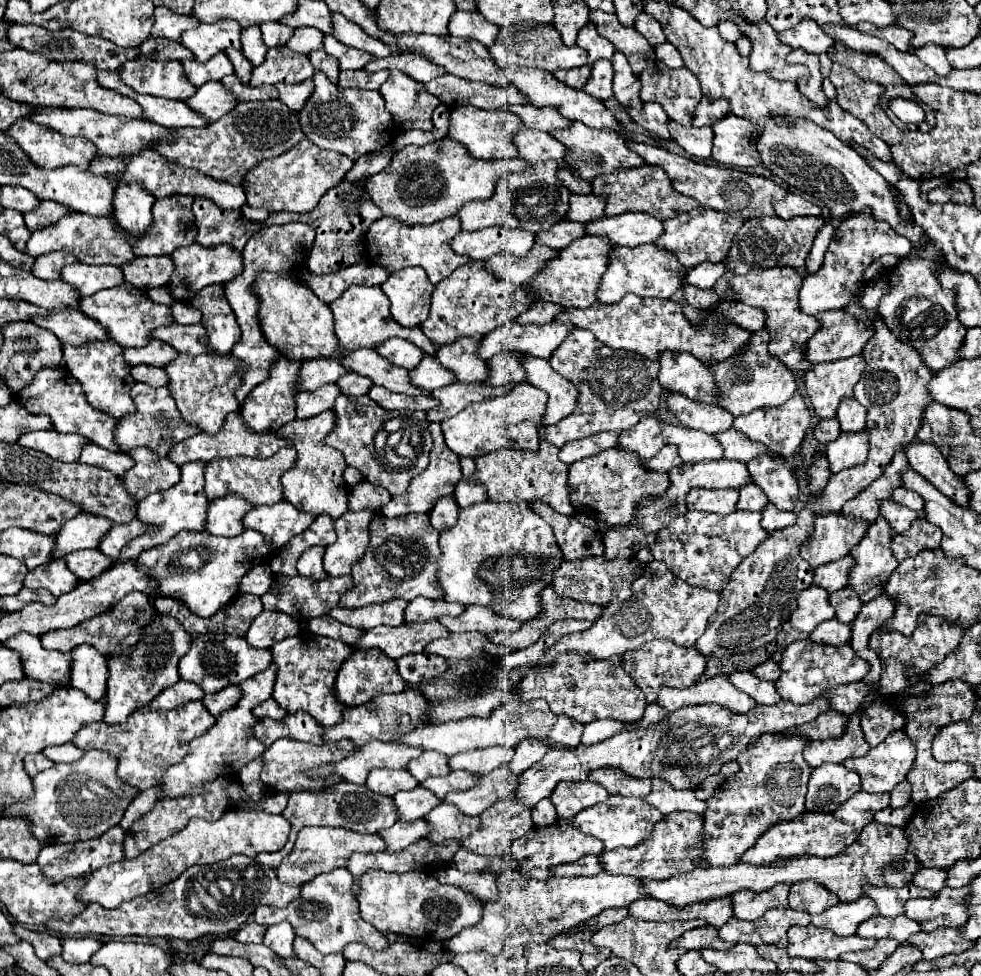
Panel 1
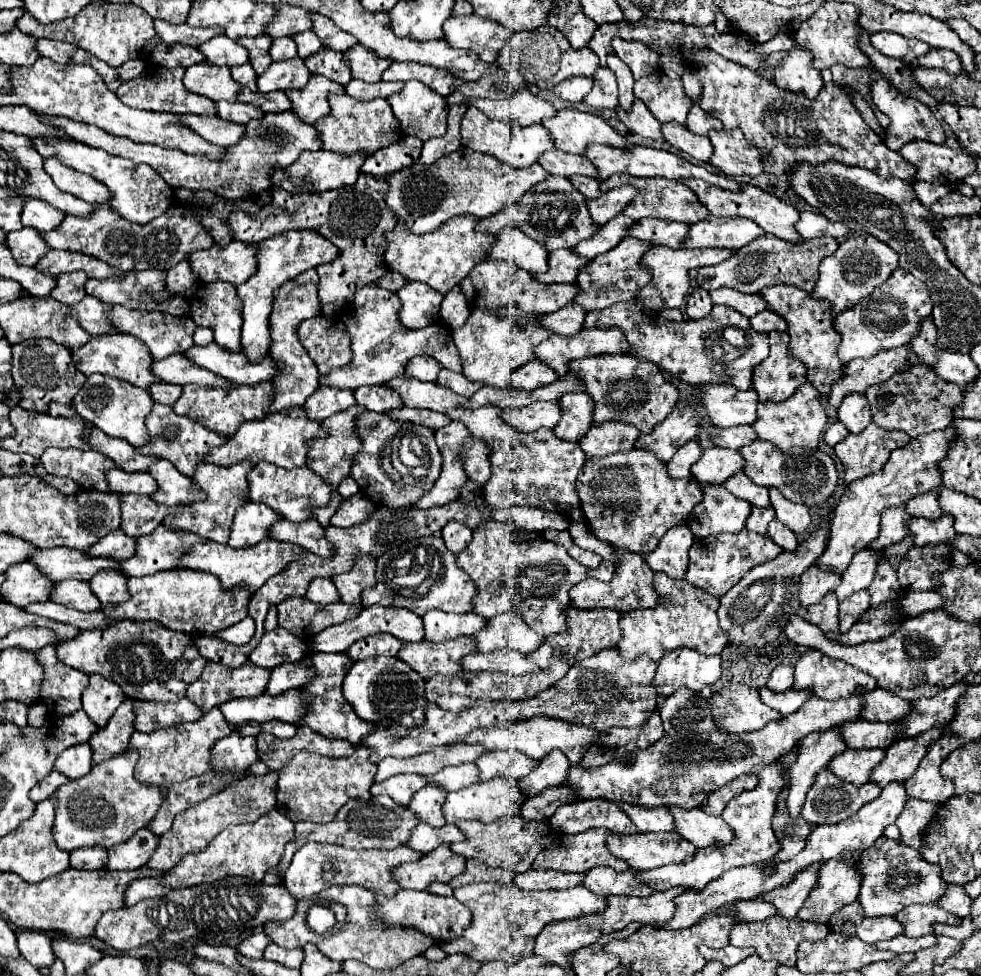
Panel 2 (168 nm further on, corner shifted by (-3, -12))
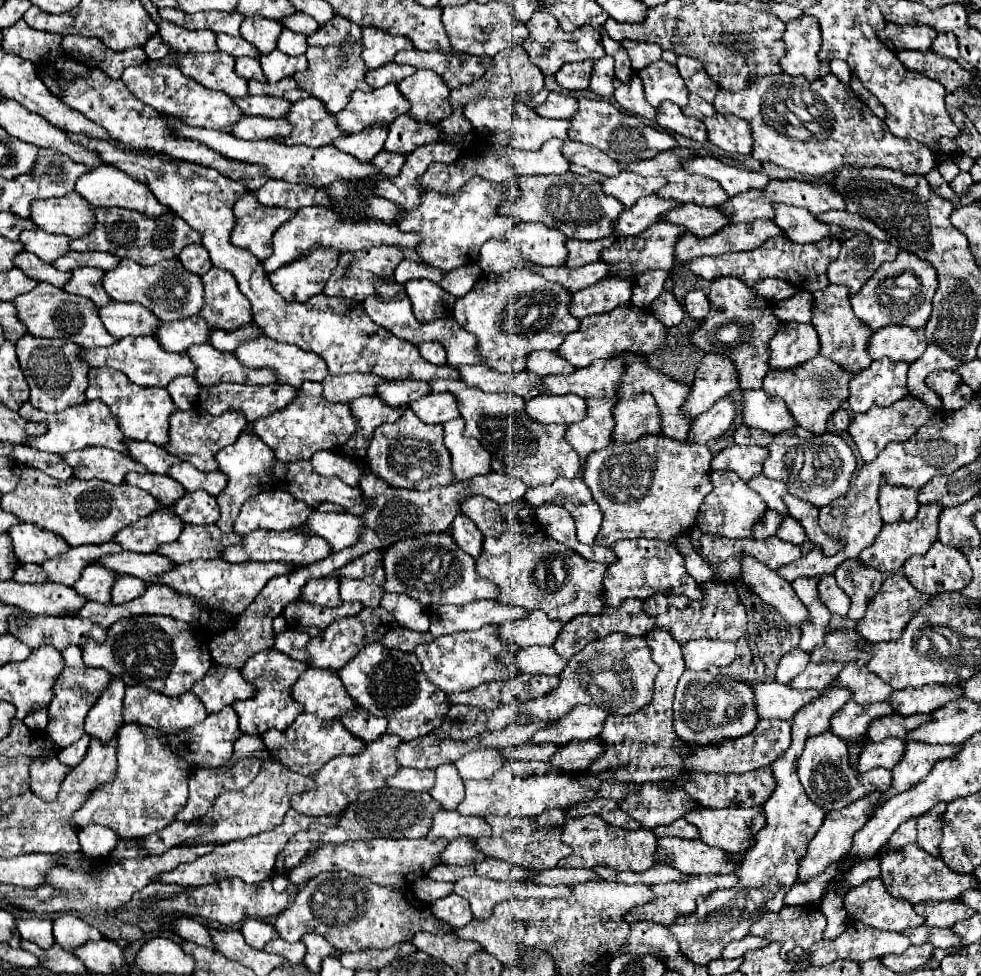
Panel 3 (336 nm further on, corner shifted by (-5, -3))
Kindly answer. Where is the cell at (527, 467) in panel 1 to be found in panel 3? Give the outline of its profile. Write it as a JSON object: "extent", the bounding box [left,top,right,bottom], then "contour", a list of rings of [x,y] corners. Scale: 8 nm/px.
{"extent":[430,380,580,486],"contour":[[[432,380],[430,392],[450,392],[458,400],[460,414],[466,420],[466,436],[474,436],[492,456],[492,472],[504,472],[520,478],[526,486],[552,484],[558,478],[576,478],[580,474],[580,456],[564,440],[566,424],[540,424],[526,416],[524,398],[508,392],[480,392],[468,388],[462,380]]]}

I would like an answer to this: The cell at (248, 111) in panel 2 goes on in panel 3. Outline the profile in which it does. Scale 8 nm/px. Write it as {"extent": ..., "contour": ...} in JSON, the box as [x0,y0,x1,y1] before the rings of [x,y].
{"extent":[234,96,290,118],"contour":[[[246,96],[246,98],[234,100],[234,104],[244,114],[266,116],[266,118],[284,118],[284,112],[288,112],[290,108],[290,102],[274,96]]]}

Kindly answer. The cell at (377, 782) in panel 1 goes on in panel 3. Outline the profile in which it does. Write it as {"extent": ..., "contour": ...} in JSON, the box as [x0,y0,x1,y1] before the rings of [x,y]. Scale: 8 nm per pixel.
{"extent":[386,768,434,790],"contour":[[[400,768],[394,776],[386,778],[386,786],[390,788],[400,788],[400,790],[426,790],[428,786],[432,788],[434,784],[434,770],[414,770],[414,768]]]}

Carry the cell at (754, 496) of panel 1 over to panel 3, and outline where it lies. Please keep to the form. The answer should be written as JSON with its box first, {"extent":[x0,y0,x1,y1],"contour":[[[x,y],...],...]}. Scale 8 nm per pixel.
{"extent":[752,508,782,538],"contour":[[[768,508],[768,510],[764,512],[764,516],[760,518],[760,522],[756,522],[756,524],[752,526],[752,536],[754,536],[754,538],[774,536],[774,534],[776,534],[776,528],[780,526],[780,520],[782,520],[782,514]]]}

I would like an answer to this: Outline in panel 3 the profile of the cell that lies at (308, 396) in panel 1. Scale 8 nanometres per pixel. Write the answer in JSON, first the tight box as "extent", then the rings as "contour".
{"extent":[320,374,384,402],"contour":[[[328,374],[320,382],[324,388],[322,396],[328,402],[352,402],[360,396],[376,394],[374,386],[380,380],[384,380],[384,378],[372,376],[372,374],[342,374],[342,376]]]}

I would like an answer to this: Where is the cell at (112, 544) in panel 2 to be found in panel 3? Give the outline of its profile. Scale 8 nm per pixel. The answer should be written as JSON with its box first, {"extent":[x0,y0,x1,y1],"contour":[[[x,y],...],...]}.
{"extent":[114,512,184,554],"contour":[[[152,512],[150,516],[144,516],[144,520],[122,528],[114,536],[114,542],[124,550],[150,554],[156,550],[156,544],[176,540],[182,526],[184,522],[178,516],[172,516],[172,512]]]}

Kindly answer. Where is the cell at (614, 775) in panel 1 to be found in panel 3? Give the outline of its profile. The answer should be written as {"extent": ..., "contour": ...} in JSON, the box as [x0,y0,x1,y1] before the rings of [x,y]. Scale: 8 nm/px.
{"extent":[652,818,700,838],"contour":[[[684,818],[680,820],[674,820],[672,824],[666,824],[666,826],[656,826],[652,828],[654,836],[660,838],[660,836],[678,836],[678,838],[700,838],[700,834],[696,832],[696,828],[692,824],[688,824]]]}

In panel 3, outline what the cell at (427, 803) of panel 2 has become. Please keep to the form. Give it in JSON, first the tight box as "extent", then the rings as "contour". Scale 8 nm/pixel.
{"extent":[428,764,464,810],"contour":[[[454,764],[436,768],[436,784],[428,790],[428,794],[442,806],[442,810],[456,810],[456,804],[460,804],[464,796],[464,782]]]}

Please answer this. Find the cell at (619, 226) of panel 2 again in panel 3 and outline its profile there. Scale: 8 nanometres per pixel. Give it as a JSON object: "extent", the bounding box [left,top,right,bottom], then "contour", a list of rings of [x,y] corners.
{"extent":[614,194,676,236],"contour":[[[654,194],[646,196],[644,200],[638,200],[632,208],[626,208],[618,216],[614,224],[614,234],[616,236],[636,236],[640,234],[640,230],[648,228],[648,224],[654,224],[660,212],[668,212],[668,208],[676,208],[676,204],[672,204],[670,200],[660,200]]]}

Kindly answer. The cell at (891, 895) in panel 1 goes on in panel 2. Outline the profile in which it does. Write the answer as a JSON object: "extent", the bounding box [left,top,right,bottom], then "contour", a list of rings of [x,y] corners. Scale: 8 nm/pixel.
{"extent":[898,905,962,937],"contour":[[[910,905],[900,915],[898,921],[904,923],[904,933],[908,937],[922,937],[934,931],[934,925],[960,925],[962,919],[946,913],[940,905]]]}

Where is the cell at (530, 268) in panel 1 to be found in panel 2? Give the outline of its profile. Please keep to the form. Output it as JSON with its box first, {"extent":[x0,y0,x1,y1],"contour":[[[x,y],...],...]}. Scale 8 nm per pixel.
{"extent":[536,249,588,283],"contour":[[[558,249],[550,253],[548,271],[538,273],[536,279],[542,283],[576,283],[576,277],[584,265],[588,265],[586,257],[578,257],[572,249]]]}

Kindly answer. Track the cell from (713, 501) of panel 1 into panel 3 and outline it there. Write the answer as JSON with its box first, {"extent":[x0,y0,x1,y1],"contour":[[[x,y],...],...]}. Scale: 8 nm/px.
{"extent":[696,472,766,538],"contour":[[[712,472],[710,480],[714,484],[714,490],[704,498],[696,516],[696,524],[700,526],[700,530],[706,534],[720,534],[728,538],[750,536],[752,524],[756,524],[756,520],[760,520],[766,510],[764,500],[754,490],[750,490],[746,482],[740,480],[734,472]]]}

